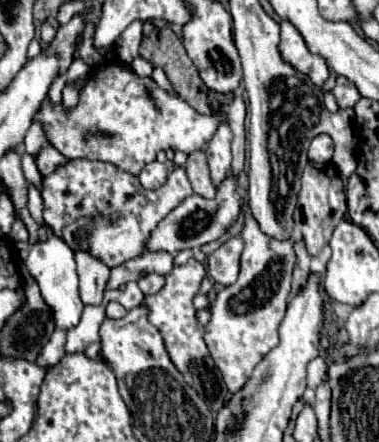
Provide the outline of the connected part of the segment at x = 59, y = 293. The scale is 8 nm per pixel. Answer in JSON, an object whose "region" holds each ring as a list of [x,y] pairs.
{"region":[[[49,236],[45,242],[37,242],[31,246],[29,256],[25,260],[25,268],[29,276],[33,276],[39,284],[41,296],[51,306],[53,318],[55,318],[55,328],[67,332],[69,328],[79,324],[81,312],[83,312],[83,302],[79,300],[79,286],[77,286],[77,272],[75,272],[75,258],[73,250],[57,236]]]}

